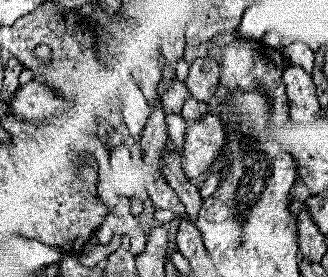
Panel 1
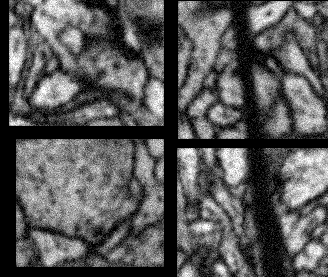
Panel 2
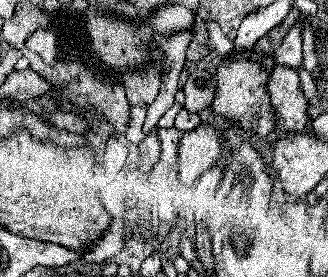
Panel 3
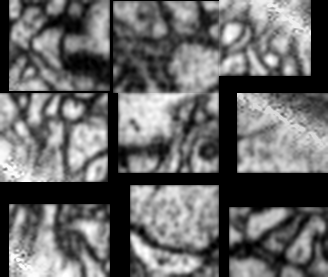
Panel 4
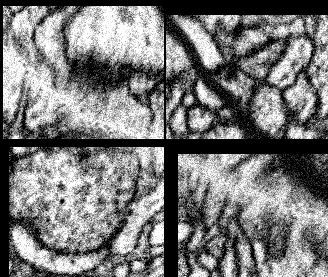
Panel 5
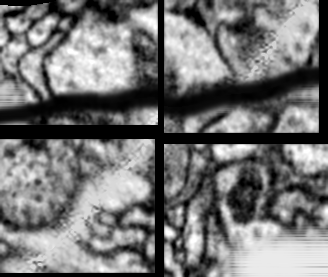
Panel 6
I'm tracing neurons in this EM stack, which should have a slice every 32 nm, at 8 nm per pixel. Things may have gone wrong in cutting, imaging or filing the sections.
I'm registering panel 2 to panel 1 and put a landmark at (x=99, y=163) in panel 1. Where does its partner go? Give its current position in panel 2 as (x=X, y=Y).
(x=135, y=146)

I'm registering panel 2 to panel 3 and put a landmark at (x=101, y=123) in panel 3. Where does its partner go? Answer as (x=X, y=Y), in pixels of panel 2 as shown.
(x=125, y=102)

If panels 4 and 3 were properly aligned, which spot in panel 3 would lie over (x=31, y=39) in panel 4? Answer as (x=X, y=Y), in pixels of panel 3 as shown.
(x=24, y=38)

